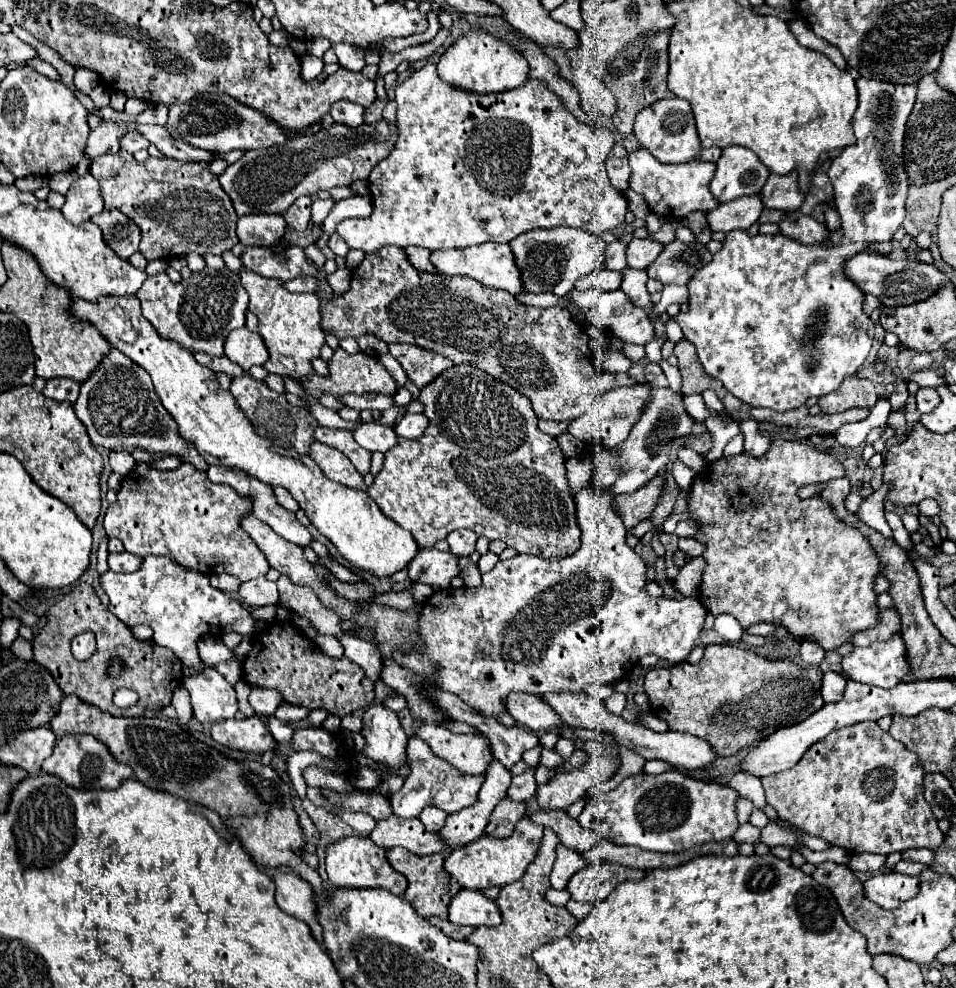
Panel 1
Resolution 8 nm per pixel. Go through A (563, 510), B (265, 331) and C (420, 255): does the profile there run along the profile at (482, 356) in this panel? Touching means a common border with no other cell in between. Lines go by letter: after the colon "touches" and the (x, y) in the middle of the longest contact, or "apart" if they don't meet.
A: touches (502, 382)
B: touches (261, 275)
C: touches (417, 268)

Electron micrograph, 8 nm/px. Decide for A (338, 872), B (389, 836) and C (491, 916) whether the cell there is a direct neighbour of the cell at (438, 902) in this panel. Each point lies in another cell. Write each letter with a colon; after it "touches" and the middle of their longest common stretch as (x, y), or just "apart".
A: touches (397, 872)
B: touches (413, 853)
C: touches (449, 903)

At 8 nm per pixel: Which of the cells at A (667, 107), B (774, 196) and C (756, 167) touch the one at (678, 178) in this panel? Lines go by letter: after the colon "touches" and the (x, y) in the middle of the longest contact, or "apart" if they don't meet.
A: touches (666, 162)
B: apart
C: touches (709, 185)

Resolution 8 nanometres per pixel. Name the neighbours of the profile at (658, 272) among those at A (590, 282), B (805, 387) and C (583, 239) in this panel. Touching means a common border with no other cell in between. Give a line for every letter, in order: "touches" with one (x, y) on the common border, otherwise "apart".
A: apart
B: touches (699, 266)
C: apart

